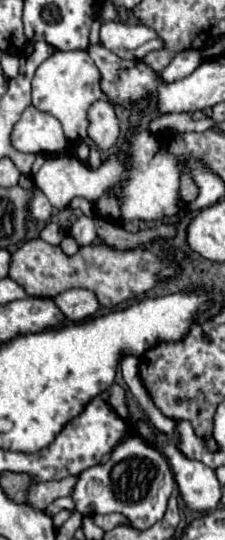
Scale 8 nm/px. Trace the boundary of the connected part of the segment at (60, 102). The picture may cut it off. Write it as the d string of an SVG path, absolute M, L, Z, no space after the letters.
M57 51L43 61L33 77L33 105L41 111L55 115L65 131L65 137L73 143L87 141L87 111L95 101L109 101L99 87L101 75L87 51Z

